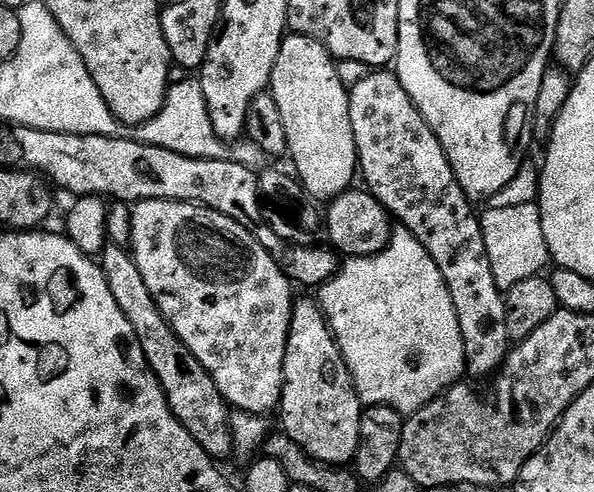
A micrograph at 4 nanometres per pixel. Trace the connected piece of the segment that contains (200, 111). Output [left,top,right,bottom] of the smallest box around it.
[134,81,226,159]

